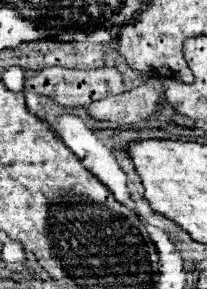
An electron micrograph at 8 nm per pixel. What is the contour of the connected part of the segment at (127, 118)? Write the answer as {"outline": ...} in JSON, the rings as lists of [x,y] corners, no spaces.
{"outline":[[[148,76],[138,88],[98,100],[98,104],[86,106],[86,110],[96,120],[110,120],[128,126],[140,118],[150,118],[158,110],[160,100],[164,100],[162,80],[160,76]]]}

